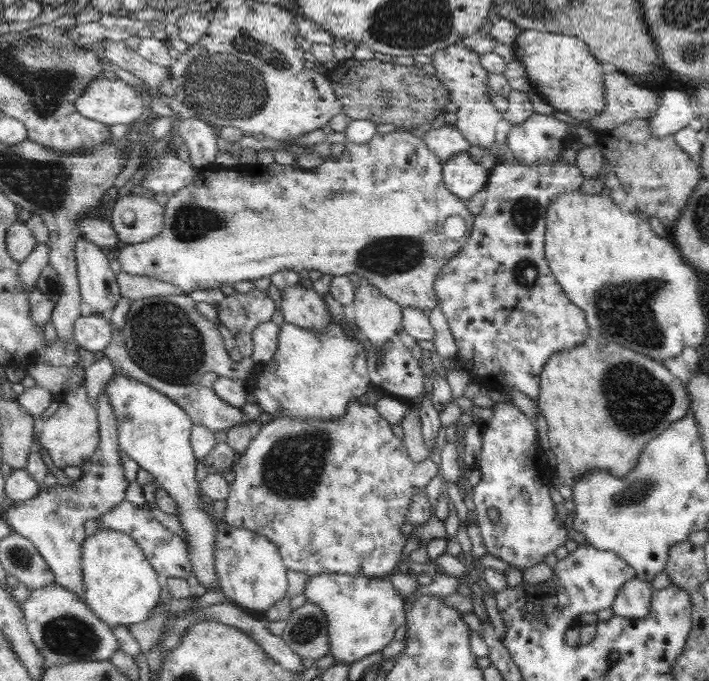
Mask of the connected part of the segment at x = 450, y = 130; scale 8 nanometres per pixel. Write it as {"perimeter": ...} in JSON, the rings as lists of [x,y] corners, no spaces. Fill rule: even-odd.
{"perimeter":[[[446,124],[441,128],[427,132],[424,140],[443,164],[451,160],[456,154],[466,152],[472,145],[457,129],[457,126]]]}

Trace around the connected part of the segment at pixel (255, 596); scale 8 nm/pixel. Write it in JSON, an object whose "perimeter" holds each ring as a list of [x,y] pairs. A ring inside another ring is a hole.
{"perimeter":[[[224,520],[217,522],[215,566],[220,586],[227,594],[229,601],[247,612],[264,613],[283,600],[289,592],[289,582],[287,582],[289,569],[274,542],[249,529],[226,524]]]}

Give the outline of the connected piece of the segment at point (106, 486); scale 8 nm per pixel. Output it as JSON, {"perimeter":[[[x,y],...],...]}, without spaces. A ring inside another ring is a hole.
{"perimeter":[[[106,387],[98,397],[97,409],[102,443],[91,457],[91,465],[84,468],[84,473],[75,486],[59,486],[55,490],[47,490],[47,486],[42,486],[42,491],[35,499],[14,502],[3,515],[12,532],[31,540],[39,549],[55,573],[56,582],[77,594],[79,600],[84,603],[87,596],[82,567],[83,544],[87,540],[85,524],[87,520],[97,521],[119,507],[125,501],[128,487],[125,470],[121,464],[117,417]]]}

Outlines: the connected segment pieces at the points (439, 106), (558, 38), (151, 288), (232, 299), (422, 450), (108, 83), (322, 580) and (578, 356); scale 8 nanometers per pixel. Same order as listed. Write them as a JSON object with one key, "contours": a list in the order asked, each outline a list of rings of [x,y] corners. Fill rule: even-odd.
{"contours":[[[[349,59],[338,62],[327,75],[343,105],[343,113],[354,120],[371,120],[377,125],[391,124],[397,129],[417,128],[433,122],[452,102],[449,89],[437,76],[424,74],[415,64],[404,66],[375,59]]],[[[525,29],[517,37],[513,53],[524,66],[532,89],[555,110],[586,121],[605,106],[601,66],[582,38],[567,33]]],[[[121,271],[117,277],[123,296],[129,298],[131,302],[144,298],[185,294],[181,288],[159,279],[135,276],[124,271]]],[[[258,289],[241,293],[234,290],[215,305],[222,329],[233,334],[240,355],[252,357],[254,330],[263,322],[273,320],[277,310],[275,300],[266,291]]],[[[411,405],[411,409],[403,418],[403,422],[399,424],[403,431],[406,447],[410,452],[411,460],[415,464],[421,464],[431,458],[430,450],[425,444],[425,438],[422,433],[422,420],[419,418],[418,410]]],[[[103,76],[91,82],[76,103],[78,111],[102,124],[134,124],[148,110],[148,99],[121,79]]],[[[343,573],[319,574],[309,578],[303,594],[327,613],[327,620],[330,621],[330,655],[336,660],[357,662],[383,650],[393,640],[397,628],[407,622],[405,598],[392,582],[387,582],[387,578]]],[[[596,333],[588,336],[588,339],[582,345],[562,350],[561,353],[555,353],[551,356],[543,369],[541,383],[542,390],[540,391],[537,405],[548,424],[549,446],[556,459],[555,490],[558,490],[563,485],[567,485],[572,489],[577,480],[583,480],[583,476],[587,476],[587,472],[595,472],[595,470],[603,470],[603,472],[607,472],[607,475],[619,478],[627,475],[627,472],[634,470],[635,465],[638,463],[638,456],[643,452],[646,444],[652,438],[661,434],[671,422],[683,418],[690,410],[690,398],[686,391],[686,384],[671,375],[661,363],[649,356],[643,356],[642,353],[633,352],[623,345],[615,344],[614,341],[608,341],[606,337]]]]}

